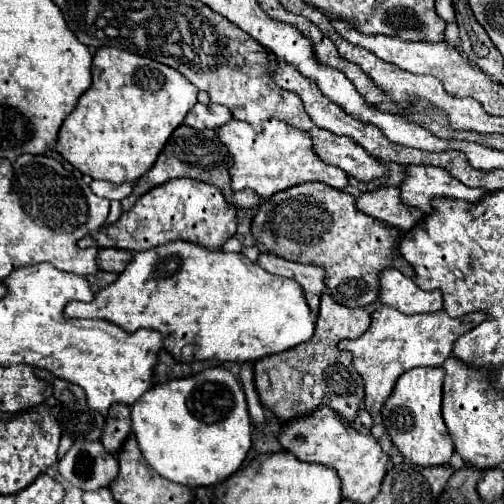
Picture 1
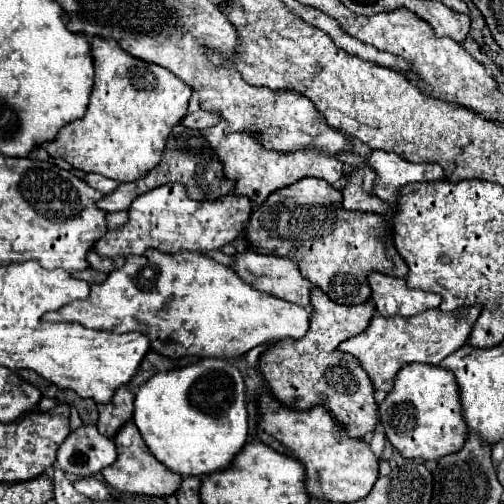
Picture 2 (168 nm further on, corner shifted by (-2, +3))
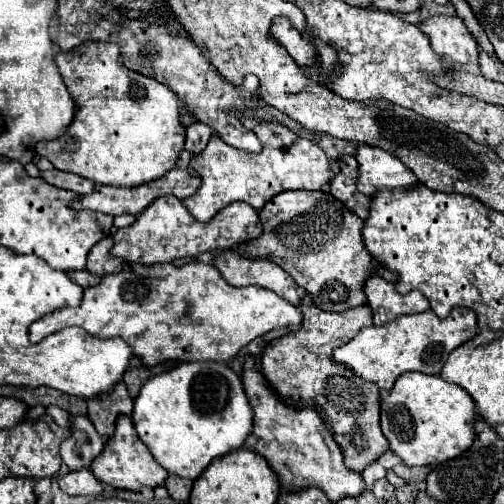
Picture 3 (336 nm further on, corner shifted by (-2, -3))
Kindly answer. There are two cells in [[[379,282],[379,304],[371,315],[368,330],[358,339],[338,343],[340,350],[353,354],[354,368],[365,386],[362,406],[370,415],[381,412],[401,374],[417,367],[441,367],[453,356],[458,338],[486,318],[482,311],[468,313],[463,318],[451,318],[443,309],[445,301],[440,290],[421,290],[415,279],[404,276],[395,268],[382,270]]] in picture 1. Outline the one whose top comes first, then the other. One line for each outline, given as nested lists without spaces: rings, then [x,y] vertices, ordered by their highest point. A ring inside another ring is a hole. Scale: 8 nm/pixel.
[[[395,268],[382,270],[379,274],[379,303],[388,305],[409,316],[435,313],[443,310],[440,290],[421,290],[415,279],[404,276]]]
[[[379,303],[371,315],[368,330],[358,339],[345,339],[338,348],[353,354],[354,368],[360,374],[365,386],[363,407],[370,413],[381,412],[398,378],[406,370],[417,367],[441,367],[453,356],[454,344],[464,334],[469,333],[483,322],[486,313],[476,311],[463,318],[451,318],[445,310],[435,313],[409,316],[388,305]]]

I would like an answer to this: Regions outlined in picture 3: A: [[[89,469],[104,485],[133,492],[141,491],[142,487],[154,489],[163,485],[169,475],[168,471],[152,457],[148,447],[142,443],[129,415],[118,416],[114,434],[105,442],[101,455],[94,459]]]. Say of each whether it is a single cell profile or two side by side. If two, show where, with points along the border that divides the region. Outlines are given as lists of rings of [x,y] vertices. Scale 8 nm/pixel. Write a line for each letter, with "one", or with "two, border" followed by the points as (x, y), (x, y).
A: one

